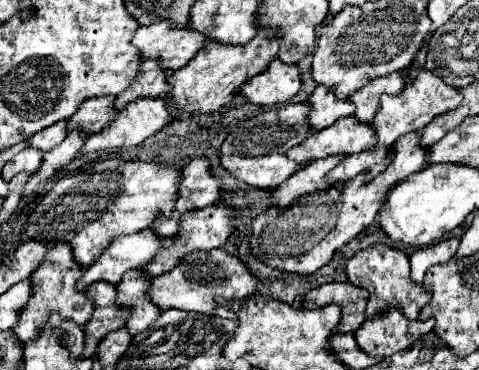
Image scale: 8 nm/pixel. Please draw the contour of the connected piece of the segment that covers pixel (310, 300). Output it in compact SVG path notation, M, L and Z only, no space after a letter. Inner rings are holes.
M330 282L310 290L302 300L302 308L312 310L338 304L342 306L342 320L334 332L356 332L356 328L366 320L366 300L368 292L364 288L358 288L350 282Z

